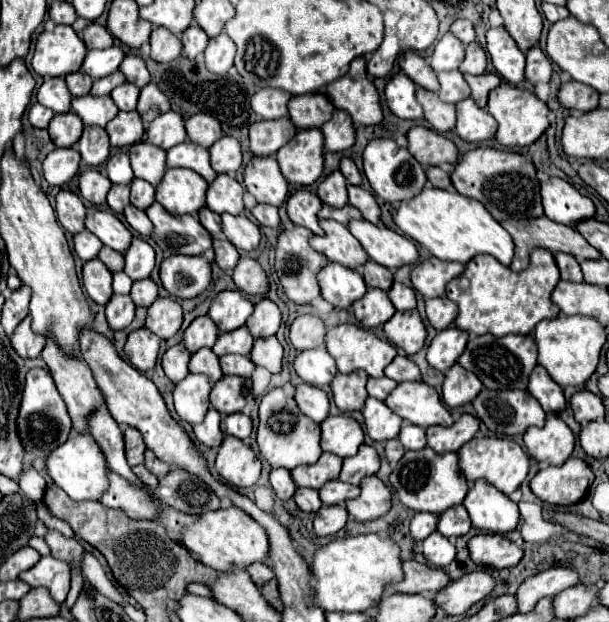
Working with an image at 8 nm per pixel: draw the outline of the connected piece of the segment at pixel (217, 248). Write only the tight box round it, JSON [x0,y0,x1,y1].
[214,239,240,271]

